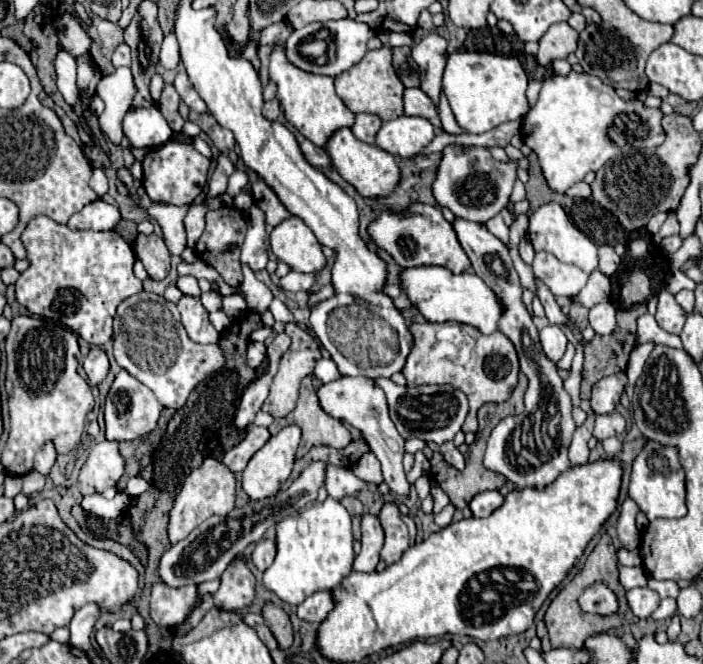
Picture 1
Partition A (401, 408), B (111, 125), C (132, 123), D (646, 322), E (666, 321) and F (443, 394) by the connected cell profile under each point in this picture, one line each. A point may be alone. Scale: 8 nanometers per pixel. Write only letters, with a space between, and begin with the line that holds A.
A F
B
C
D
E

